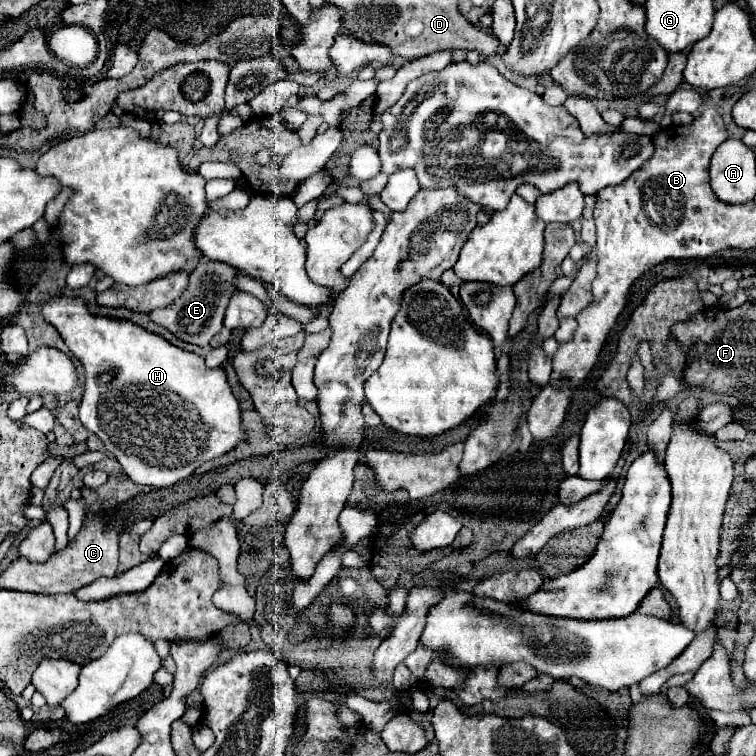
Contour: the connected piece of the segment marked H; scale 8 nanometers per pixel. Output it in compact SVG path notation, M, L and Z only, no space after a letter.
M60 296L48 300L42 304L42 316L60 332L68 350L84 368L84 394L78 408L82 426L102 440L130 482L168 488L188 478L200 464L224 456L244 440L242 410L222 368L208 368L202 356L180 350L132 322L92 316L80 298Z

